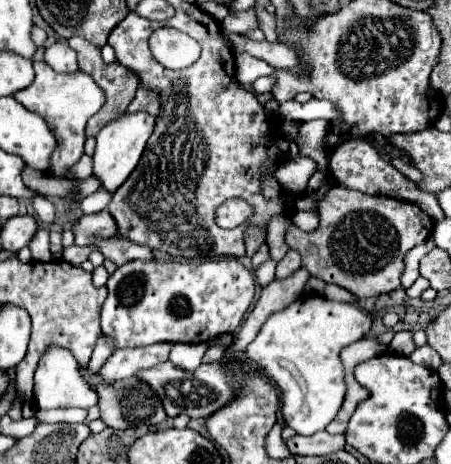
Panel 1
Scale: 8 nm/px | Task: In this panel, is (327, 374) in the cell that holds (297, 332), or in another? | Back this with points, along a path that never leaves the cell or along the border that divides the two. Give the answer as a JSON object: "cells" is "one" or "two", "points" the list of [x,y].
{"cells":"one","points":[[319,350]]}

